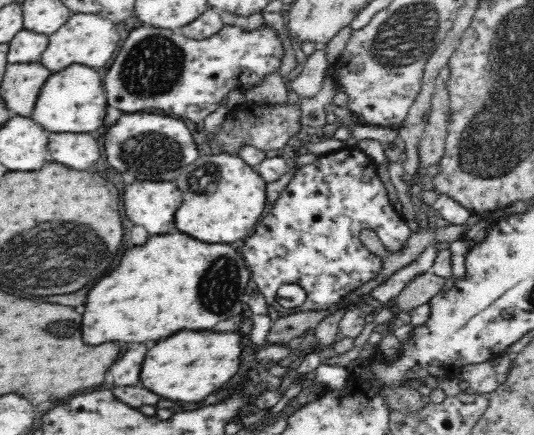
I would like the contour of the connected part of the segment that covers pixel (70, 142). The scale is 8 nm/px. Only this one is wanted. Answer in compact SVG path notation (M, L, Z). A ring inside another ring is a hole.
M50 133L52 159L72 169L88 169L98 157L98 141L90 133Z

